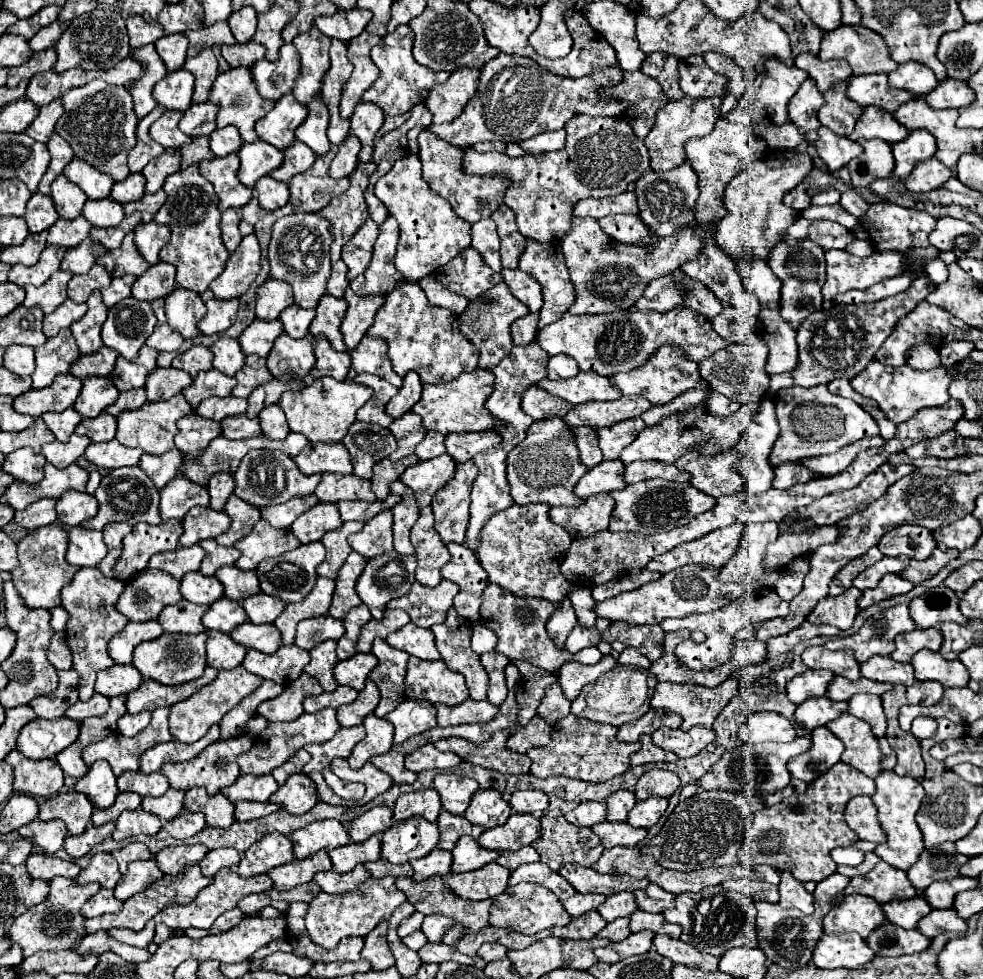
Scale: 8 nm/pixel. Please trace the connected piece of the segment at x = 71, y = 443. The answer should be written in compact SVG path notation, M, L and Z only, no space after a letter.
M71 435L67 443L61 443L61 441L53 441L49 445L43 447L43 455L49 463L53 463L55 467L63 469L63 467L69 467L73 465L87 449L87 445L91 443L89 437L79 437L79 435Z

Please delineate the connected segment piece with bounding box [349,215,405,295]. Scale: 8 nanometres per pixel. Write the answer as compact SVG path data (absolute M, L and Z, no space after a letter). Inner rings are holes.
M389 215L385 223L379 225L379 237L367 271L349 283L357 295L371 295L371 293L387 295L389 291L393 291L393 287L399 287L405 281L393 263L397 241L399 241L399 225Z

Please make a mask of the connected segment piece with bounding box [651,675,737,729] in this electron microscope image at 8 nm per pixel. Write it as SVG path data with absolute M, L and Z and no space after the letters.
M729 677L721 685L713 689L705 689L699 685L673 685L673 683L657 683L655 693L651 697L651 707L653 709L665 709L665 711L675 711L683 717L681 729L691 729L695 725L701 727L711 727L721 709L737 695L737 677Z

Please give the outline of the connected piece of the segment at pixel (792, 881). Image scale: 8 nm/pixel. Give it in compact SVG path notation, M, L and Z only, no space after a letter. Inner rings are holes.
M789 871L781 873L781 883L779 883L779 893L781 893L781 907L797 907L805 915L813 913L813 895L803 889L803 883L797 881Z

